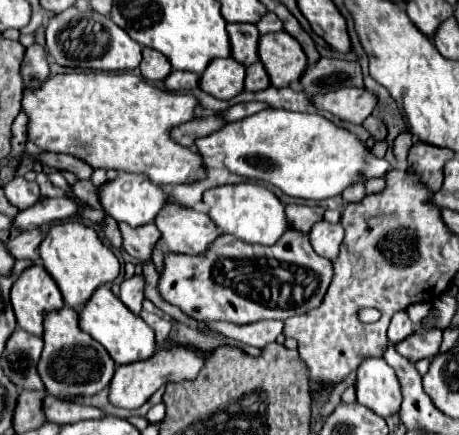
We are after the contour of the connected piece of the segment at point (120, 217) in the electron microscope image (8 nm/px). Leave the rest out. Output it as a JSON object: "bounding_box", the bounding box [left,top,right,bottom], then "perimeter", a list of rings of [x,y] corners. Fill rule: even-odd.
{"bounding_box":[98,174,168,226],"perimeter":[[[120,174],[116,180],[108,180],[98,188],[98,200],[108,216],[112,216],[116,222],[126,222],[130,226],[142,226],[148,222],[154,222],[158,216],[158,210],[164,206],[168,196],[160,186],[154,186],[150,180],[138,174]]]}

